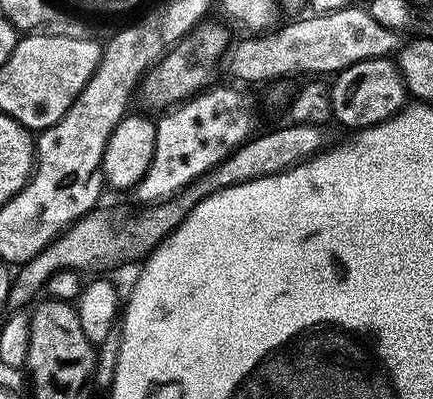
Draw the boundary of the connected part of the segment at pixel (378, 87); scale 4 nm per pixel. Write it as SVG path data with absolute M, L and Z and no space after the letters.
M374 58L351 65L336 75L330 89L334 121L351 129L351 132L367 130L396 118L409 102L403 74L391 58Z

